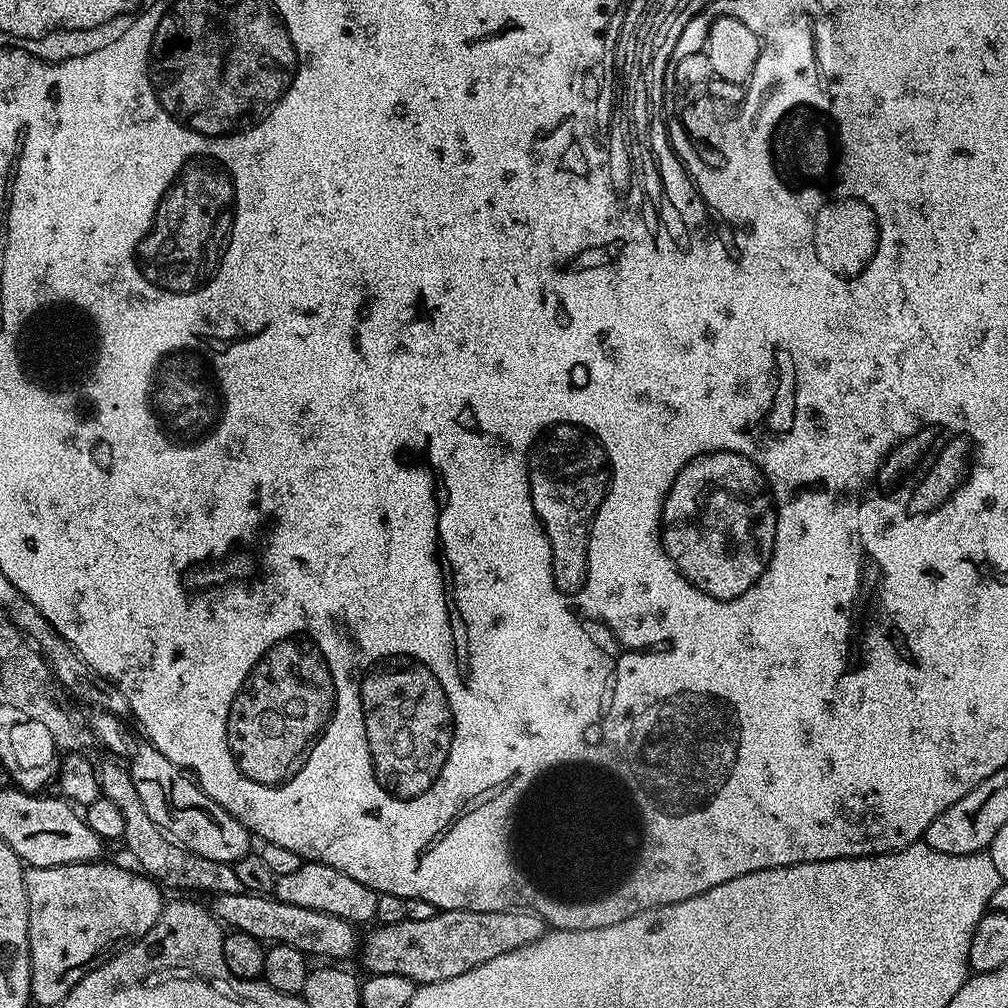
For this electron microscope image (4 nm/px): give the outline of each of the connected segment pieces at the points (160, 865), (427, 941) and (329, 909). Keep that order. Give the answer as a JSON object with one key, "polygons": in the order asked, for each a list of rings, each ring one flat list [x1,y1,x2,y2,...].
{"polygons":[[[123,763,100,764,98,775,100,777,100,790,103,796,110,798,122,810,122,818,126,818,126,830,123,843,128,844,132,856,137,860,139,871,153,879,157,884,168,888,185,888,185,893,212,892,213,897,222,894,238,894,242,891,238,882,238,874,231,864,219,864,191,852,177,844,168,833,160,829,146,814,146,806,142,806,142,798,138,798,138,790,134,790,131,771]],[[505,910,502,912,453,912,437,911,434,918,425,918,422,922,406,919,398,922,398,926,376,926,366,936,366,947,363,949,365,973,368,974,402,974,416,981,417,985,442,982,446,978,458,978,458,974,466,974,466,970,474,970,474,966,482,966,482,962,490,962,490,958,498,958,498,954,510,954,510,950,518,950,538,938,546,931,544,919,531,910]],[[301,862,298,870,290,874,276,877,277,900,290,902,290,906,306,906,306,910,318,910,326,914,334,914,346,922,357,926,375,921,378,910,378,894,370,886,350,878,350,874,342,874,342,870,334,870,334,866]]]}

